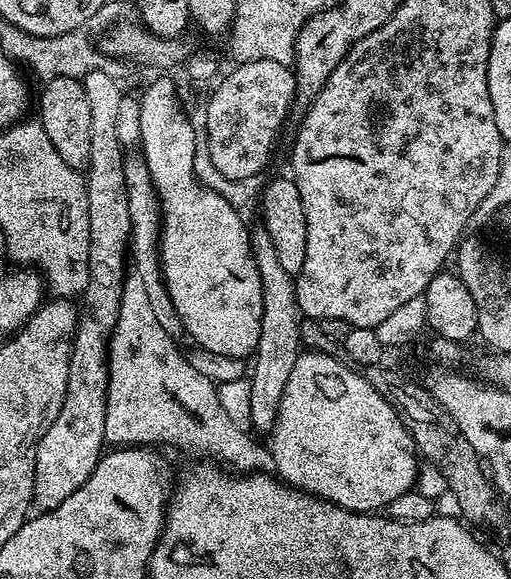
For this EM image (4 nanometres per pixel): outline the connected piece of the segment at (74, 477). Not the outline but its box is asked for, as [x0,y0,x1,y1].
[34,69,131,512]

